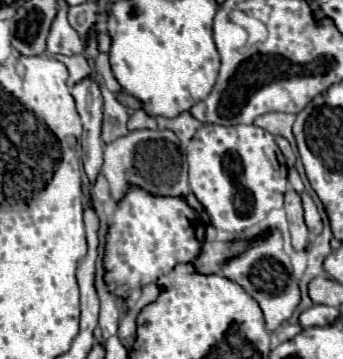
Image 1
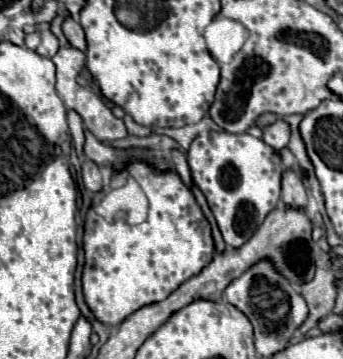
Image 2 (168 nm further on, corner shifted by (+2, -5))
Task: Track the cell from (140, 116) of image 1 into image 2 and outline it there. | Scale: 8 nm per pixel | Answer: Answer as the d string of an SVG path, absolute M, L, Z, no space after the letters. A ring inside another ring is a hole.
M125 114L123 122L125 122L125 126L127 126L127 132L133 134L133 136L149 136L149 134L151 134L151 128L137 124L129 114Z

